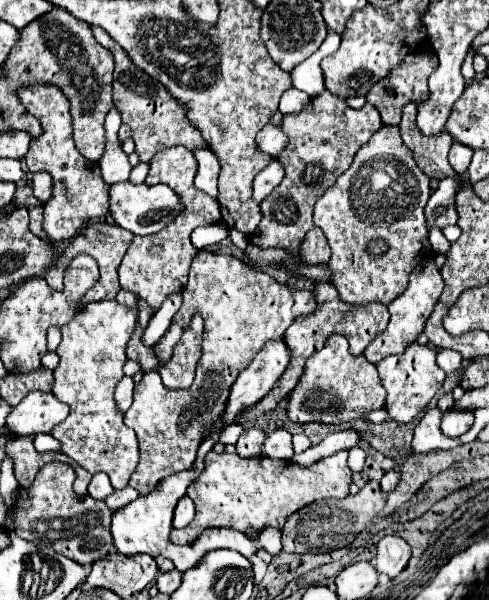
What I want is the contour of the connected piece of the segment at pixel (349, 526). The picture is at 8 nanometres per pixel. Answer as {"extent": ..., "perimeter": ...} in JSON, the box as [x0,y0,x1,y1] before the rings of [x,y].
{"extent":[283,480,385,554],"perimeter":[[[371,480],[367,482],[359,494],[355,496],[347,496],[343,500],[319,500],[313,502],[305,508],[301,508],[299,512],[295,512],[283,526],[283,550],[285,552],[293,552],[293,554],[323,554],[323,552],[331,552],[337,548],[345,548],[349,546],[355,536],[367,526],[371,524],[371,520],[383,510],[385,506],[385,496],[381,492],[379,482]]]}

